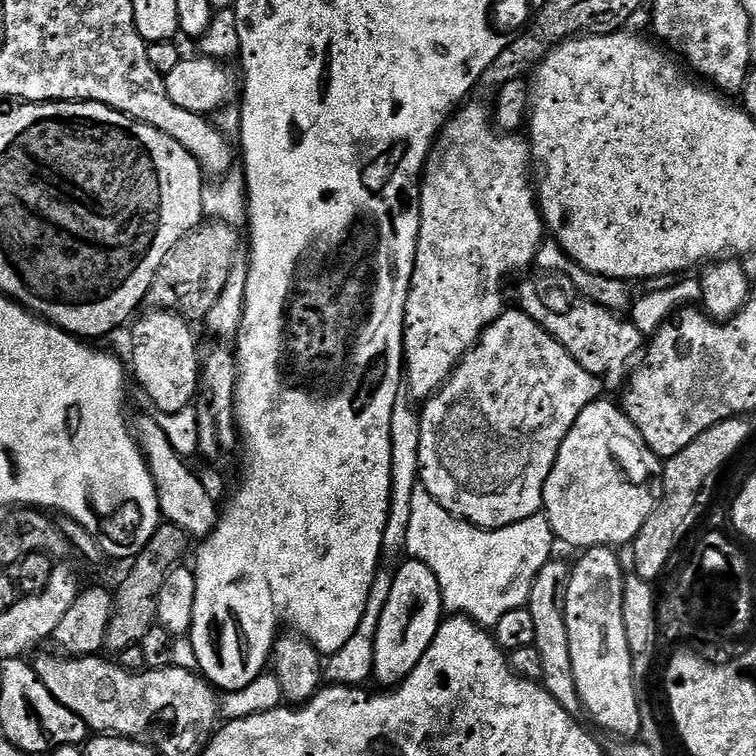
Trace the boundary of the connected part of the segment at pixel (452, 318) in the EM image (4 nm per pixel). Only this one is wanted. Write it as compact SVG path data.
M465 103L445 123L436 139L432 142L432 148L428 152L428 161L424 163L424 171L420 181L420 233L418 234L418 246L416 247L416 265L412 275L412 285L408 291L408 301L404 311L404 362L406 365L406 388L412 391L411 399L423 402L429 396L436 395L440 387L444 385L456 369L457 364L473 346L480 341L482 333L506 311L504 304L504 279L520 272L523 268L532 268L536 263L536 255L540 245L546 239L546 225L543 216L540 215L538 192L534 187L534 161L527 139L519 140L516 134L497 132L490 112L480 104Z

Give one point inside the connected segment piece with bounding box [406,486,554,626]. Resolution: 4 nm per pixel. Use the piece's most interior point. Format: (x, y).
(482, 573)

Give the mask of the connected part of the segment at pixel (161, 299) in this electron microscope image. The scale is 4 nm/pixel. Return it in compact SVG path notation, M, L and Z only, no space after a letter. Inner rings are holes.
M208 222L186 234L158 270L154 282L148 291L147 303L152 308L168 308L178 312L190 322L203 321L211 307L218 302L218 294L226 290L226 278L230 270L238 263L236 251L240 248L240 236L230 224Z

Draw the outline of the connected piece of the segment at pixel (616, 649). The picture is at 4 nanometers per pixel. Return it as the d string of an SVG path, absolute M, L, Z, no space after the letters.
M611 547L589 548L583 553L580 561L572 564L570 574L570 586L566 590L566 634L570 634L570 658L574 661L574 682L578 686L578 694L584 703L584 711L590 717L593 716L604 728L617 732L617 737L632 738L640 730L640 699L634 690L634 678L632 677L632 659L630 658L630 645L626 643L626 622L622 622L622 598L624 597L624 582L626 579L626 568L620 565L620 560L615 556Z

